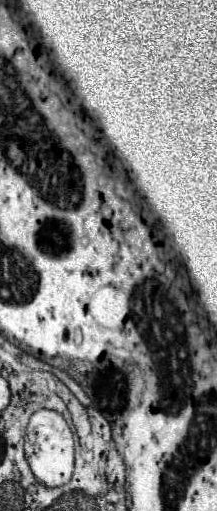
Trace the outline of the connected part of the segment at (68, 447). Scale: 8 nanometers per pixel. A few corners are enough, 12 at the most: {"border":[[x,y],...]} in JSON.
{"border":[[37,410],[25,436],[35,478],[61,486],[73,472],[73,432]]}

